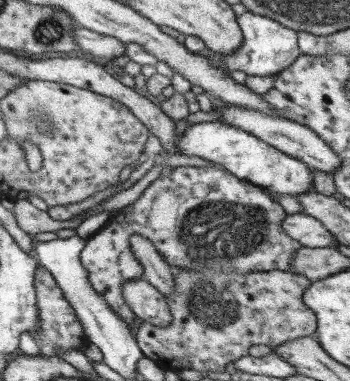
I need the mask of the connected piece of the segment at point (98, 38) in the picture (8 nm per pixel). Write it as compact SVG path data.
M77 27L74 37L83 52L88 52L95 57L115 59L117 56L125 55L125 43L114 36Z

